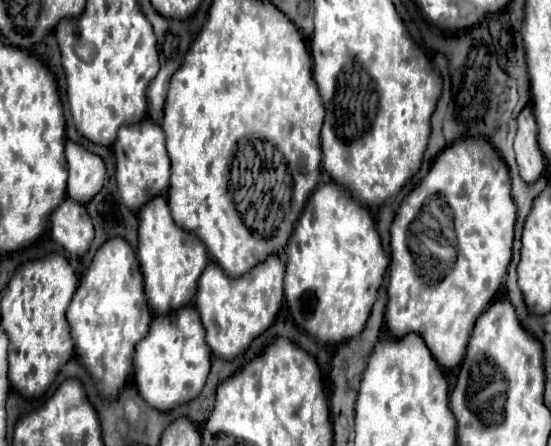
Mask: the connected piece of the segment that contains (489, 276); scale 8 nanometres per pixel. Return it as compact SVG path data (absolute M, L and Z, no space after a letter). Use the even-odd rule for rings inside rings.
M483 138L459 140L445 148L437 160L433 162L429 174L421 180L421 184L401 202L395 220L391 224L391 264L389 264L389 288L387 288L387 308L385 308L385 324L391 336L399 340L399 336L419 334L423 336L427 348L435 356L437 364L445 370L457 368L469 344L469 336L475 320L483 314L483 310L495 300L511 262L511 244L513 244L513 226L515 226L515 204L511 200L511 180L507 172L507 164L501 160L497 150ZM429 196L443 196L449 208L455 214L455 232L457 232L457 262L453 270L435 284L425 284L425 280L417 274L417 266L413 262L413 254L407 248L407 228L419 214L423 202Z

